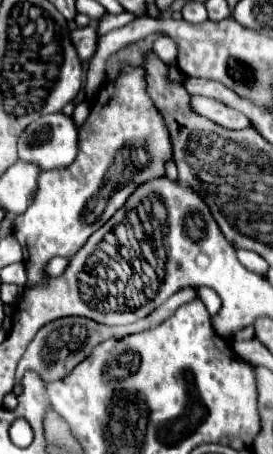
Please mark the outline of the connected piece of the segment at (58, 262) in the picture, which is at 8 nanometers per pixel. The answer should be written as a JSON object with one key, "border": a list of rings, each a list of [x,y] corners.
{"border":[[[53,257],[53,259],[45,265],[45,273],[47,273],[47,275],[57,277],[59,273],[63,273],[63,267],[67,267],[67,261],[69,261],[69,259],[63,259],[63,257]]]}

